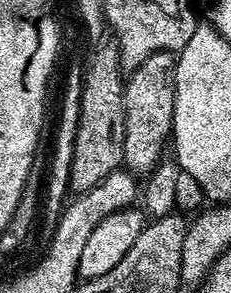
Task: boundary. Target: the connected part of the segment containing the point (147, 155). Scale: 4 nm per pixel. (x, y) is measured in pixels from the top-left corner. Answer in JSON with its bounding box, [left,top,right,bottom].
[123,51,175,177]

